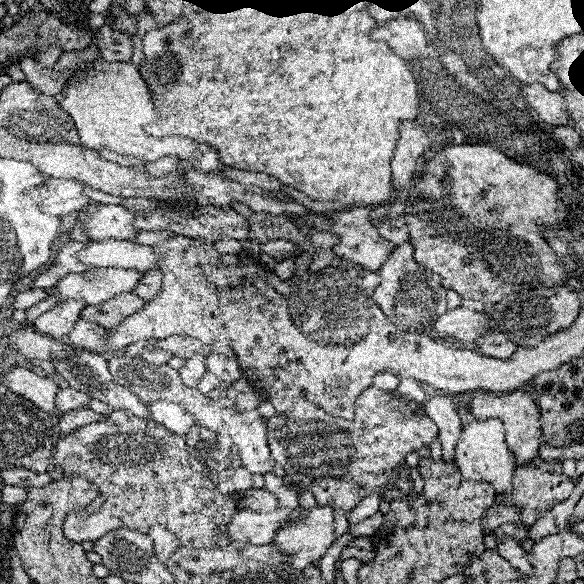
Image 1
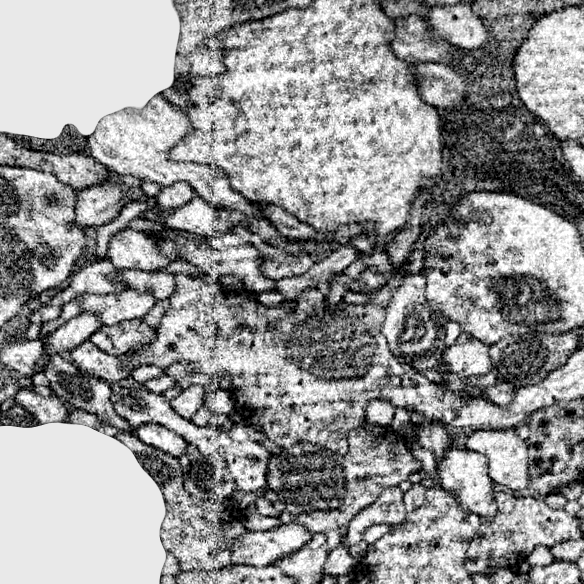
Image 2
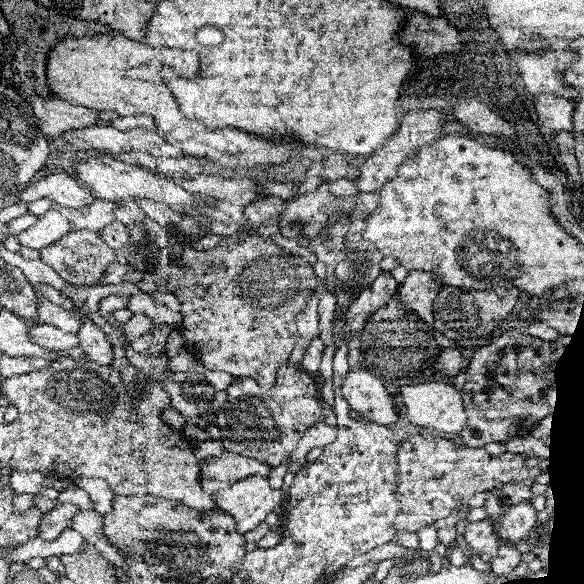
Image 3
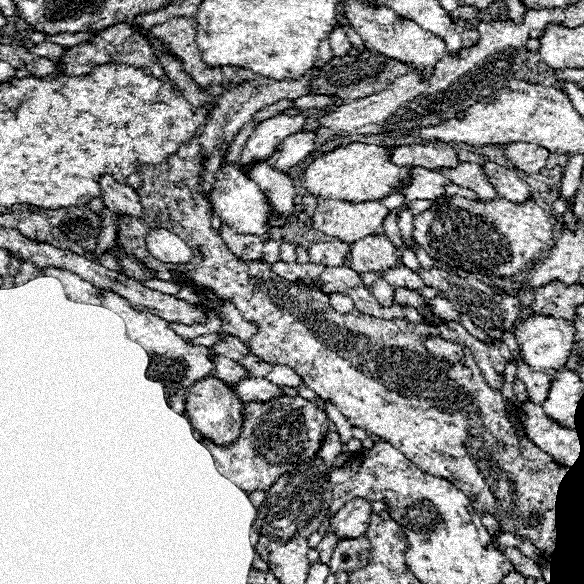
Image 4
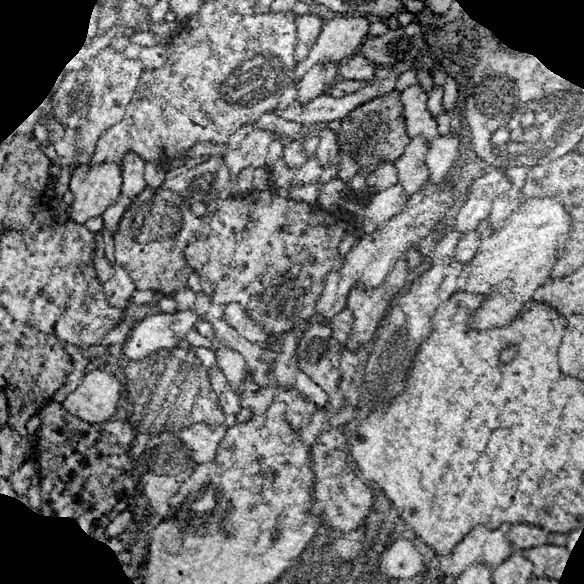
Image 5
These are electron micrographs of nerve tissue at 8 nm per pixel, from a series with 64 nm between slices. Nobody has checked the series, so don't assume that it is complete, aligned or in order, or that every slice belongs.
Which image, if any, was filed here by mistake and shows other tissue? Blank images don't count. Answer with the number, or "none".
4

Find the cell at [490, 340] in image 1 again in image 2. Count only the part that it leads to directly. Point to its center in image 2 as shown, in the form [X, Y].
[503, 395]

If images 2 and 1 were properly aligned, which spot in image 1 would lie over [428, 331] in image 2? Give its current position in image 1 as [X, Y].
[423, 295]

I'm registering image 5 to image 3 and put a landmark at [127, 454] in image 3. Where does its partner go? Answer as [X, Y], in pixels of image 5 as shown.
[180, 93]

